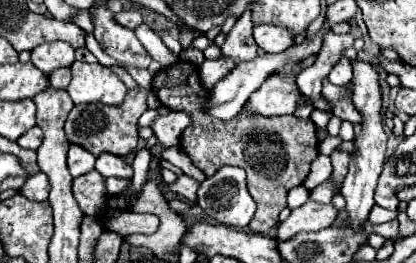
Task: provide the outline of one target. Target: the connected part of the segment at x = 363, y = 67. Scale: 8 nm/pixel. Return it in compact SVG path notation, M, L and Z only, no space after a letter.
M354 61L354 79L352 79L352 103L356 111L362 115L362 133L354 139L354 151L350 157L350 167L346 179L342 183L340 193L346 199L348 211L348 227L360 229L362 223L368 219L370 209L374 207L374 189L378 183L378 175L382 173L382 163L386 157L386 143L388 137L384 133L382 123L382 93L380 93L380 77L378 69L366 61Z

